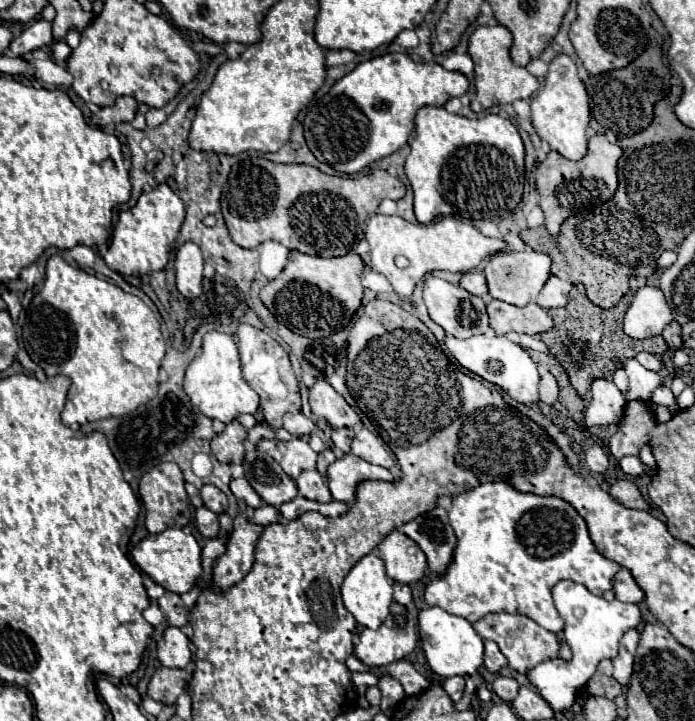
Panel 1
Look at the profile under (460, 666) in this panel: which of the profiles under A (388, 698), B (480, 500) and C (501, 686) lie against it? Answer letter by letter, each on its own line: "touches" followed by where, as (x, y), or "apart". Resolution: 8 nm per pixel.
A: apart
B: touches (451, 613)
C: apart

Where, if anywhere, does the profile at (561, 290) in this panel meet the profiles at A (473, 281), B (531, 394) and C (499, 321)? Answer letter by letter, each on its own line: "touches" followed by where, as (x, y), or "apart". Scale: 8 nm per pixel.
A: apart
B: apart
C: touches (540, 306)

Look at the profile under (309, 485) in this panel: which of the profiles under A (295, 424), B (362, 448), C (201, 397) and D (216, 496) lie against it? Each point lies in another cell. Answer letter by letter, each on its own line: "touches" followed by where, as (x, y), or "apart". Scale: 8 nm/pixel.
A: apart
B: apart
C: apart
D: apart

